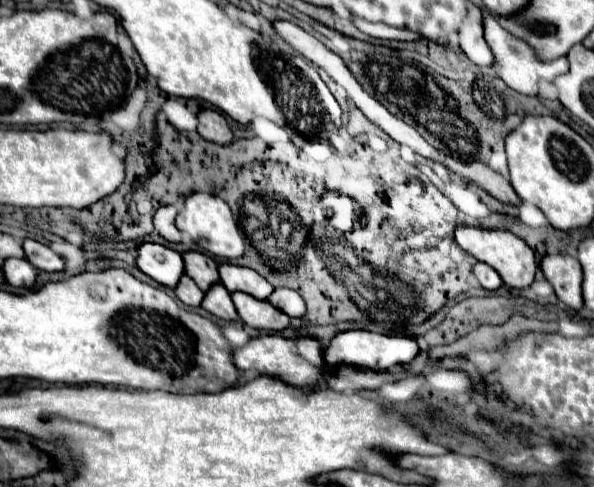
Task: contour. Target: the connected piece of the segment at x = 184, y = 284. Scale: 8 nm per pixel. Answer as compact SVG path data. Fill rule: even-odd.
M182 274L180 282L178 282L178 286L176 286L176 296L178 296L184 304L188 304L188 306L200 306L202 298L204 298L204 292L196 286L196 282L194 282L190 276Z

